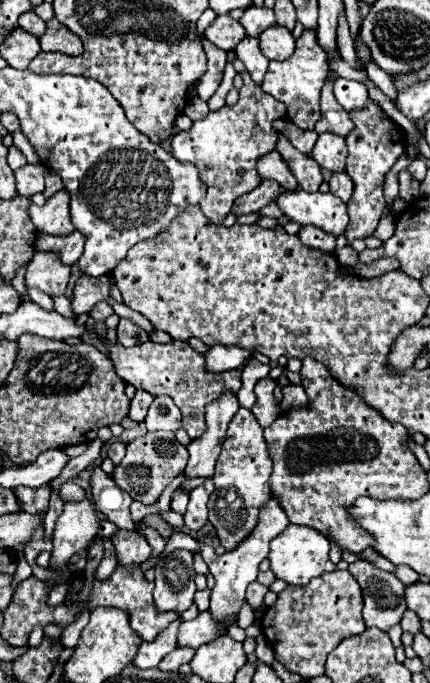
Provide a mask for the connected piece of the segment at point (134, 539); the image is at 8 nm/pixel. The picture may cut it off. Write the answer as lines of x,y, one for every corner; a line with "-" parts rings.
120,529
110,537
110,541
116,549
118,565
122,567
138,567
152,555
152,547
140,531

